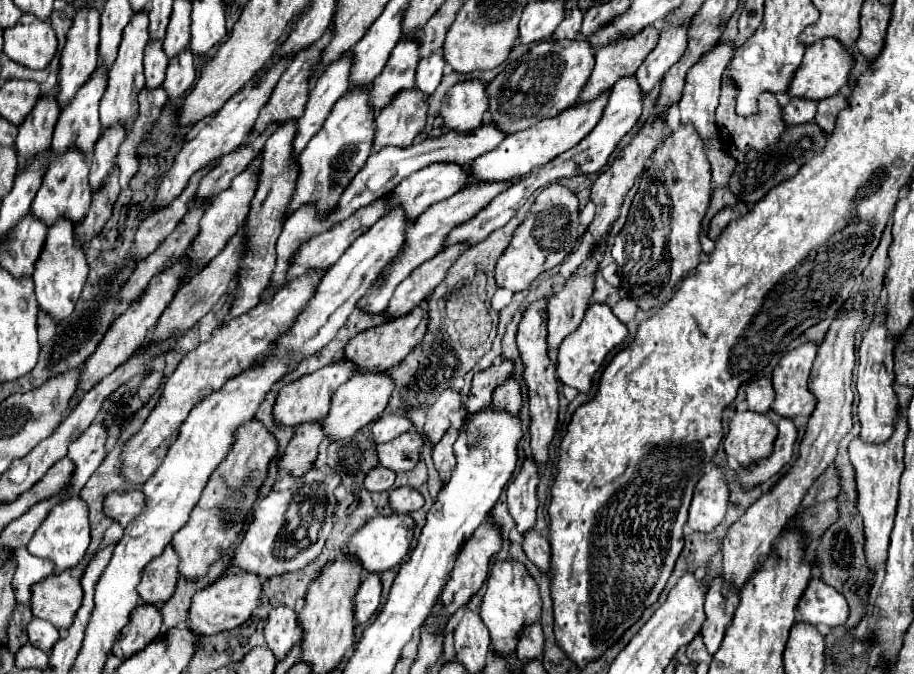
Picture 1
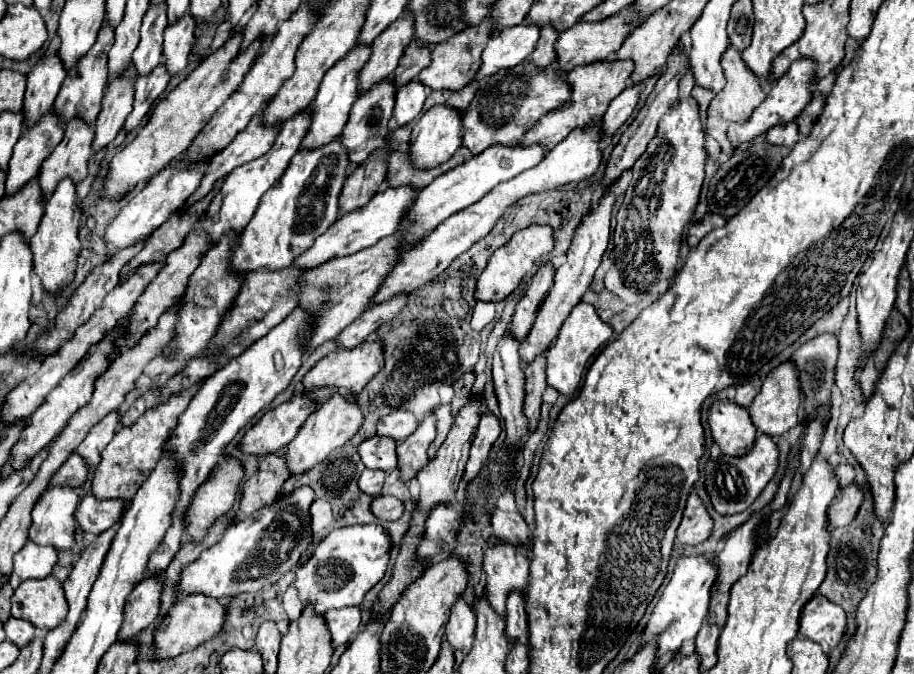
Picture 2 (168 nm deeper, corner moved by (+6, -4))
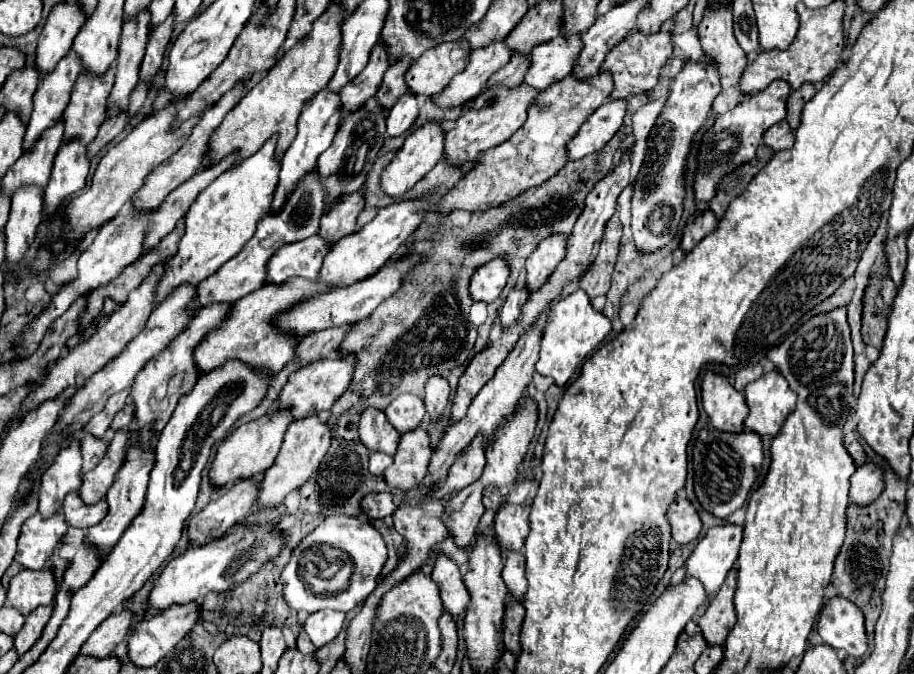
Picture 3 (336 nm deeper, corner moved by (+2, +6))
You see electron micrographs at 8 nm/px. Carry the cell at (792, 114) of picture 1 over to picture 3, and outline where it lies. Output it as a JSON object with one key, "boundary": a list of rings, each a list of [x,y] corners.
{"boundary":[[[777,122],[777,126],[771,126],[767,132],[765,132],[765,138],[763,142],[767,146],[771,146],[773,150],[785,150],[785,148],[793,148],[793,142],[795,142],[795,134],[789,126],[789,122]]]}

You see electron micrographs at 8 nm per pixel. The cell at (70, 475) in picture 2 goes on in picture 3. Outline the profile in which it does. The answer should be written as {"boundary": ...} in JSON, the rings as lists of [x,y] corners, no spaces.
{"boundary":[[[81,434],[79,436],[79,448],[81,448],[81,458],[83,458],[83,474],[93,470],[97,466],[97,462],[103,458],[105,450],[107,450],[107,444],[103,440],[97,440],[93,438],[91,434]]]}

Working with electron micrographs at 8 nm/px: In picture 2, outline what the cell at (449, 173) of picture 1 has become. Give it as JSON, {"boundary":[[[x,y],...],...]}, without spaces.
{"boundary":[[[409,186],[387,188],[383,192],[377,192],[367,206],[363,206],[363,208],[359,208],[355,212],[349,212],[349,214],[345,214],[345,218],[341,218],[335,224],[331,224],[331,228],[315,240],[313,248],[309,248],[301,256],[297,256],[293,266],[301,268],[301,270],[313,270],[313,268],[317,268],[317,266],[321,266],[321,264],[325,264],[325,262],[329,262],[333,258],[349,256],[353,252],[359,252],[363,248],[369,248],[373,244],[377,244],[385,236],[391,236],[397,230],[397,226],[399,226],[401,218],[405,216],[407,208],[413,204],[417,192],[419,190],[413,190]]]}

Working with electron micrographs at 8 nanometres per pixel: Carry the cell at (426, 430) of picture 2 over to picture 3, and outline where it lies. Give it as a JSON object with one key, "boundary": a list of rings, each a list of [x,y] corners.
{"boundary":[[[421,426],[405,432],[399,442],[393,464],[385,470],[385,480],[391,488],[413,490],[419,488],[427,478],[427,466],[431,458],[429,434]]]}

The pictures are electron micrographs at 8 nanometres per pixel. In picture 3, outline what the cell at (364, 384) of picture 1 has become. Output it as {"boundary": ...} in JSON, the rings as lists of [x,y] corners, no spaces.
{"boundary":[[[311,414],[303,420],[295,420],[285,432],[285,440],[275,458],[275,464],[263,476],[259,504],[277,506],[291,490],[297,490],[301,484],[305,484],[313,474],[313,470],[317,470],[317,466],[325,458],[327,448],[331,446],[331,440],[333,440],[333,426],[329,422],[323,422],[319,414]]]}

